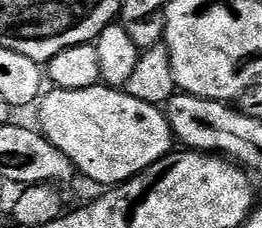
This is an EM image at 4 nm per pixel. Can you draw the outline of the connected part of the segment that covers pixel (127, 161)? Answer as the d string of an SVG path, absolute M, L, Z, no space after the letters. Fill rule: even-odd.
M95 86L84 90L50 90L41 97L38 108L38 124L43 136L60 154L69 158L79 173L82 172L94 184L117 186L127 184L134 176L139 176L156 162L175 151L174 132L165 111L159 105L140 102L140 98L132 98L125 90Z

